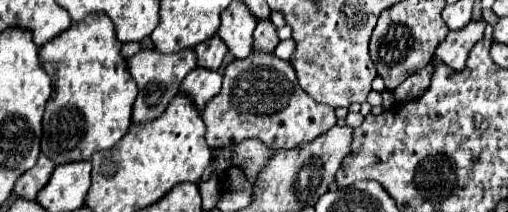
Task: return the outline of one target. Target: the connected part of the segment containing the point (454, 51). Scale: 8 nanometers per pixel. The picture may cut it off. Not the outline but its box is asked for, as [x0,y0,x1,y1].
[433,19,487,73]

